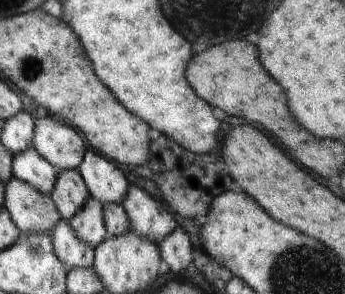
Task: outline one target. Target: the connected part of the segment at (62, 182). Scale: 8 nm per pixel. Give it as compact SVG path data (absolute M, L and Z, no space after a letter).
M78 169L62 170L50 194L61 218L68 221L72 216L76 216L80 208L84 208L84 204L91 196Z

